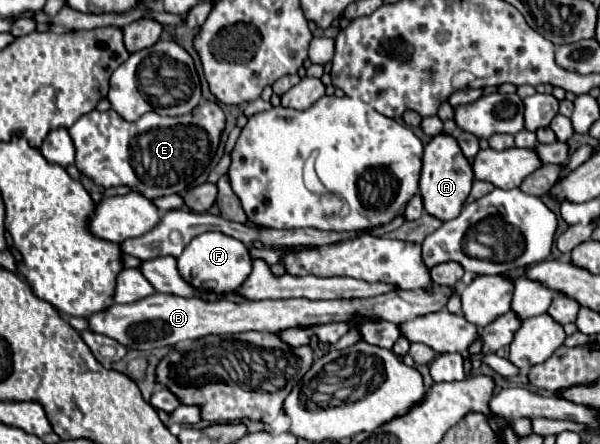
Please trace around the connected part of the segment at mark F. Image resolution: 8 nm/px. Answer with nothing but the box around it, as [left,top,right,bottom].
[178,232,252,294]

